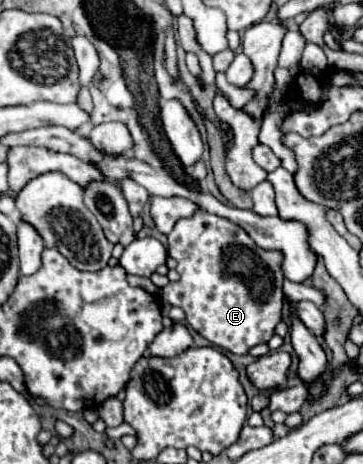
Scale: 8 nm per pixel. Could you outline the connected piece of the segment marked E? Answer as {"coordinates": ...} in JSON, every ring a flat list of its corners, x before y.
{"coordinates":[[198,210,192,218,180,220,180,222,174,226,172,234,168,234,168,256,172,256,172,258,178,262,176,272,180,274,180,280,178,280,178,282,170,282,166,288,162,288,162,298,168,300,172,306,182,308,184,314,186,314,186,322,188,322,188,324,192,326,192,330,196,330,202,338,206,338,208,342,212,342,212,344,216,344,216,346,232,352,232,354,248,354,250,348,254,348,254,346,258,346,258,344,266,344,266,342,276,334,274,330,276,330,276,324,282,320,282,304,284,304,284,294,282,294,284,274,282,274,282,270,280,270,280,254,268,252,268,250,256,246,256,244,252,242,252,238,248,238,246,230,240,228,240,226,236,226,236,224,230,222,228,218,210,214,210,212,206,212,206,210]]}

